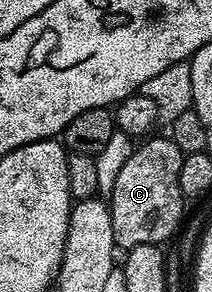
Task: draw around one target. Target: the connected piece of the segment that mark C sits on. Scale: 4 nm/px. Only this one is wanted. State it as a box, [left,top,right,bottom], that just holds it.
[109,135,185,250]

